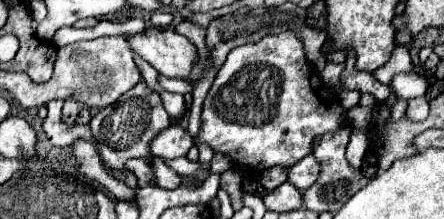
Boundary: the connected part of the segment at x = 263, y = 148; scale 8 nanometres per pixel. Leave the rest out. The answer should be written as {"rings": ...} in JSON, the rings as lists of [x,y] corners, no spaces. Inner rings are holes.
{"rings":[[[284,31],[280,35],[266,35],[258,43],[248,43],[234,47],[228,53],[222,71],[216,75],[202,107],[202,125],[196,137],[198,143],[210,145],[214,151],[220,151],[234,159],[234,165],[250,165],[254,171],[264,171],[274,165],[292,167],[306,155],[312,155],[314,139],[328,131],[336,131],[342,127],[346,119],[344,107],[340,107],[338,97],[326,89],[316,71],[306,61],[304,45],[292,31]]]}

